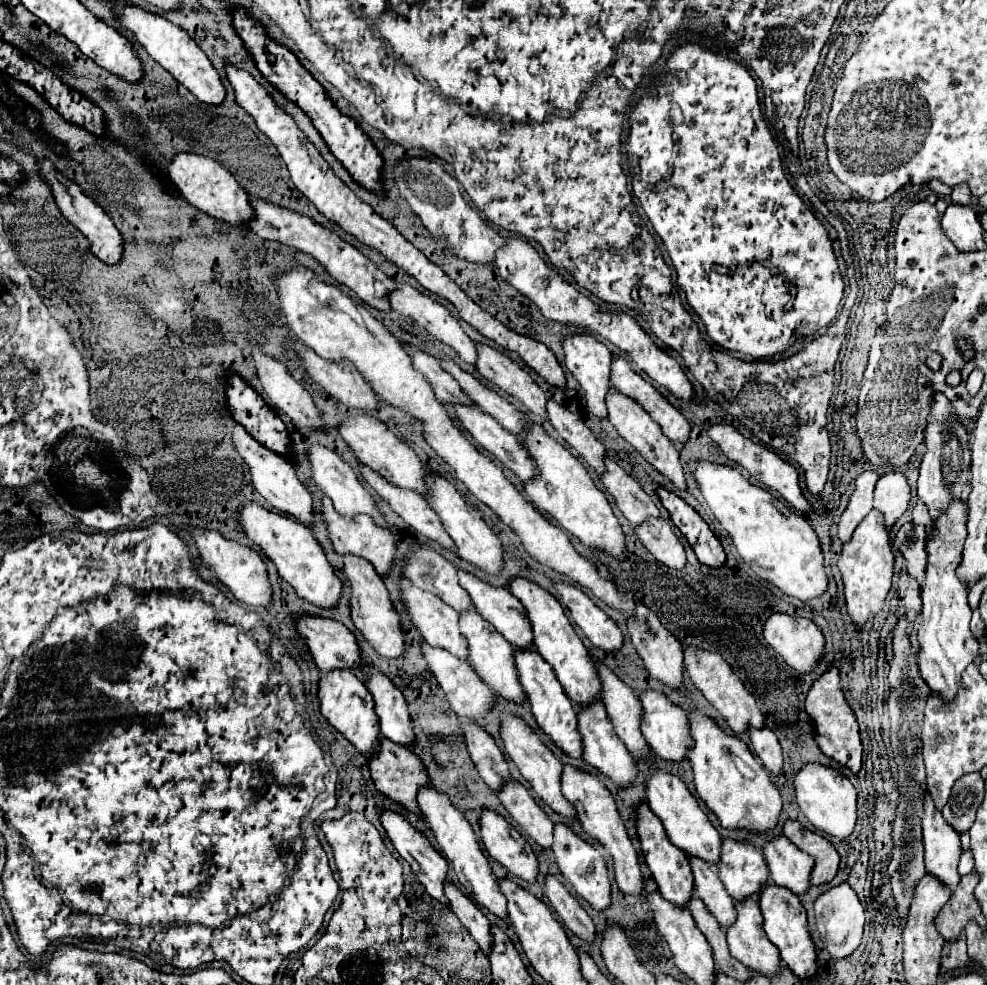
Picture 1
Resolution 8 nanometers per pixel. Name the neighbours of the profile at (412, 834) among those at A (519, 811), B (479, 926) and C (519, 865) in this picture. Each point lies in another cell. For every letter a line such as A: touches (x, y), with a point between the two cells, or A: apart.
A: apart
B: touches (443, 890)
C: apart

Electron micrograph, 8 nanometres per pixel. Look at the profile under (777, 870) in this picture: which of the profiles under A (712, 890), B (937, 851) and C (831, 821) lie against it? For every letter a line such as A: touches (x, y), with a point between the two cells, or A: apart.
A: apart
B: apart
C: apart

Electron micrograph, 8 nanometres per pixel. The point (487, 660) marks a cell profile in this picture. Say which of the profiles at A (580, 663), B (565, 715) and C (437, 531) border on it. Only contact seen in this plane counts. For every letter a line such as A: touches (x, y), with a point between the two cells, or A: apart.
A: apart
B: touches (516, 675)
C: apart

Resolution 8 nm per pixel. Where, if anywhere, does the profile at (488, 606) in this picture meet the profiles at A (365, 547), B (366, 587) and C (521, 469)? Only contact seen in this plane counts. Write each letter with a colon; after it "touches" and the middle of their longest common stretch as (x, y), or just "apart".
A: apart
B: apart
C: apart

